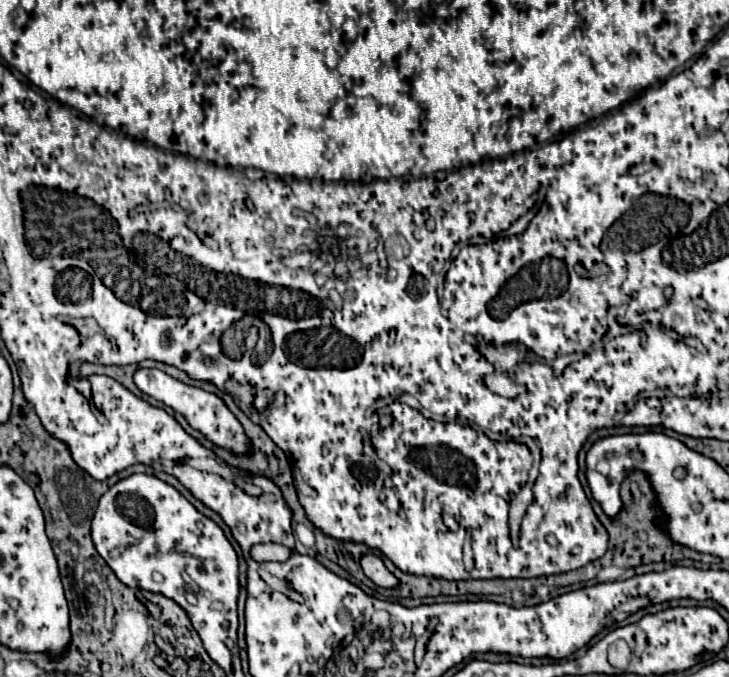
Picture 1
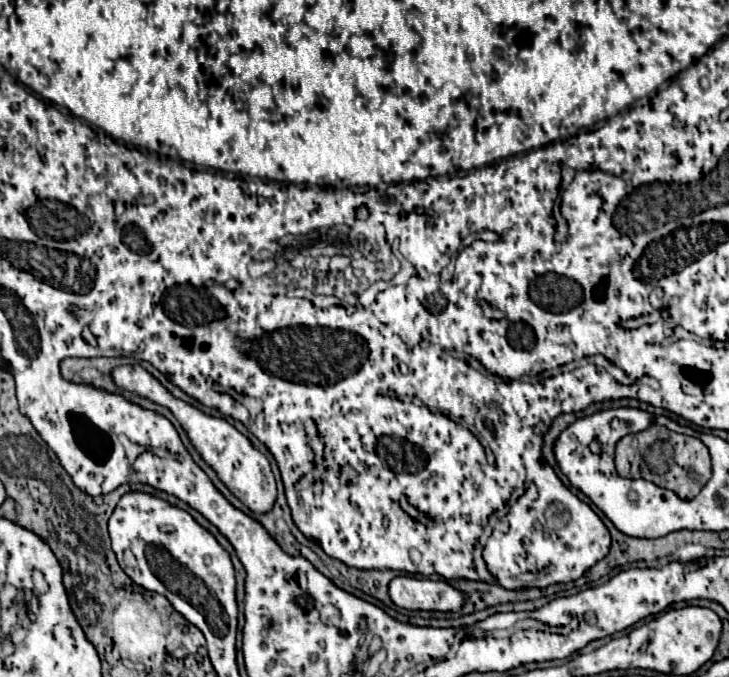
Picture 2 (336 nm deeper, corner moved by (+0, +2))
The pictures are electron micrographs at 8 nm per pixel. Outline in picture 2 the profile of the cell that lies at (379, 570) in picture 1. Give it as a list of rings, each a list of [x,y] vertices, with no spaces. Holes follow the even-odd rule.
[[[397,576],[389,584],[391,600],[405,610],[457,612],[465,604],[465,594],[445,580]]]

